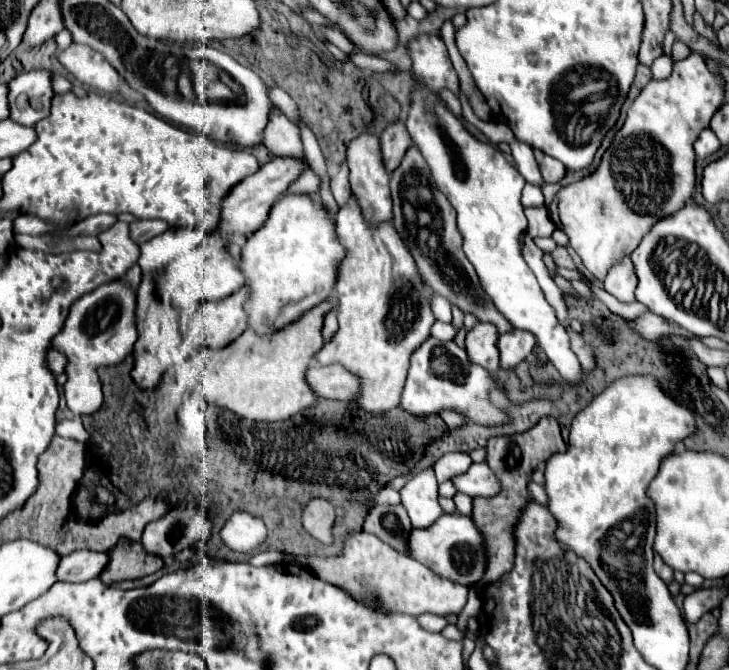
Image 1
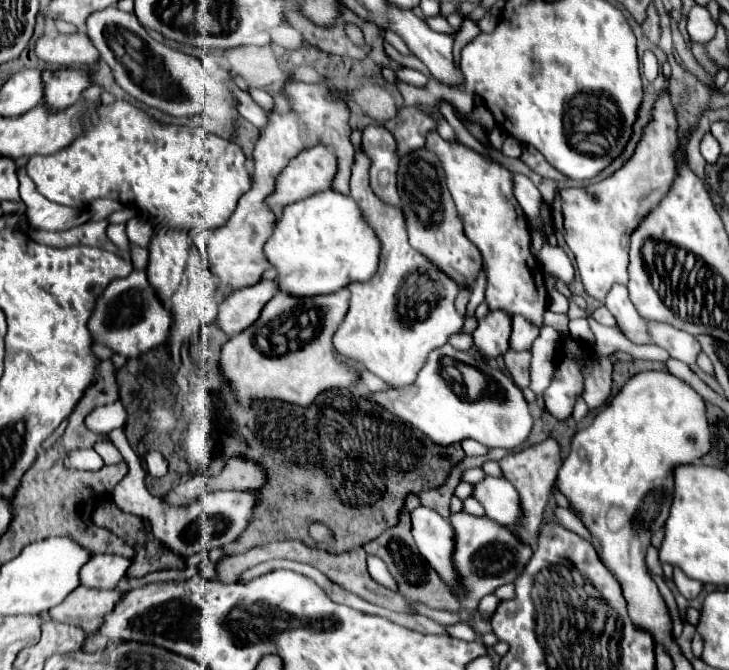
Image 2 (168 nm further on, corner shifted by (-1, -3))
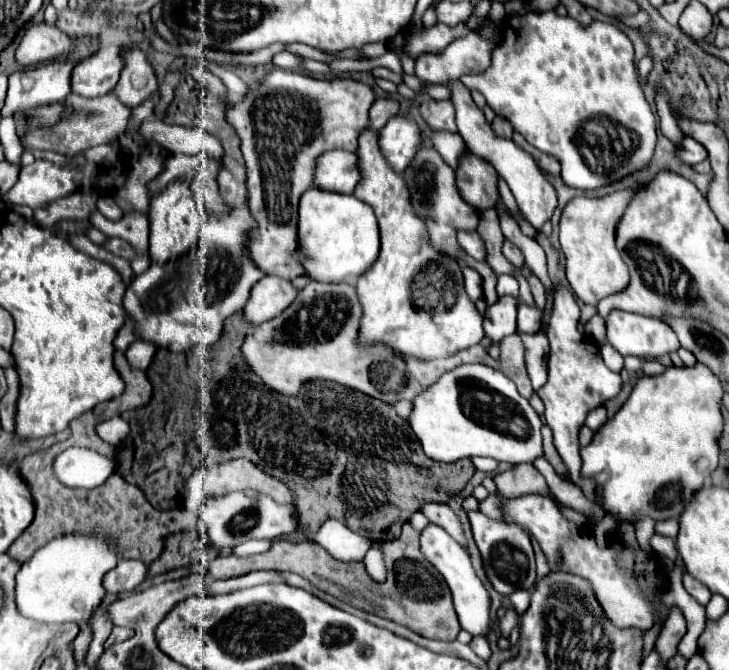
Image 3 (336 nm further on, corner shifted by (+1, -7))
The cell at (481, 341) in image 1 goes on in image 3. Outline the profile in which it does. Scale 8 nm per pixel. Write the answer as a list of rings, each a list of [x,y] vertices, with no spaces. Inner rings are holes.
[[[501,297],[493,307],[485,311],[485,337],[491,339],[491,343],[501,343],[503,337],[517,331],[517,299],[513,297]]]

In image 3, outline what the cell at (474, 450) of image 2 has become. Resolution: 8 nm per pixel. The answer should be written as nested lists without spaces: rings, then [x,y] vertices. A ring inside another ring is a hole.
[[[471,457],[471,463],[483,473],[493,473],[497,469],[497,461],[491,457]]]

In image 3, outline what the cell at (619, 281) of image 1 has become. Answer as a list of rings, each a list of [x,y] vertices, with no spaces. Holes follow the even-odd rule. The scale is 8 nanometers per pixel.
[[[611,309],[607,315],[607,337],[621,355],[635,357],[661,357],[681,347],[667,323],[621,309]]]

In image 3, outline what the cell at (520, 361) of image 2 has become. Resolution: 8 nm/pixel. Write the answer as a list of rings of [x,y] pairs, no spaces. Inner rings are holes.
[[[351,281],[329,285],[329,287],[325,287],[323,283],[307,283],[303,289],[299,289],[297,299],[281,315],[277,315],[267,323],[257,325],[245,335],[241,353],[245,363],[251,367],[251,371],[267,387],[289,397],[295,397],[301,385],[313,379],[325,379],[325,381],[331,379],[339,385],[357,389],[385,403],[397,399],[411,401],[413,395],[429,387],[429,383],[433,383],[437,375],[463,363],[483,363],[493,369],[499,369],[517,385],[517,391],[525,399],[529,399],[535,393],[527,375],[525,345],[517,333],[501,341],[499,361],[491,359],[481,345],[463,349],[461,353],[447,359],[419,361],[413,357],[397,355],[395,351],[389,351],[389,347],[385,345],[371,345],[359,349],[355,343],[359,317],[361,317],[361,307],[357,303],[355,285]]]

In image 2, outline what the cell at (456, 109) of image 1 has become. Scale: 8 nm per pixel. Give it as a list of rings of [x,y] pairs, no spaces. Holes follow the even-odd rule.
[[[402,67],[396,71],[397,77],[406,83],[417,87],[425,87],[426,76],[420,71],[408,67]]]

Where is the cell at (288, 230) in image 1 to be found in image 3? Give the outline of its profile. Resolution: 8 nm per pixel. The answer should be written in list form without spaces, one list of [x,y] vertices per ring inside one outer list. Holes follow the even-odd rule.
[[[307,189],[299,203],[297,221],[299,249],[297,261],[305,267],[305,277],[317,283],[341,283],[349,275],[363,275],[379,255],[379,227],[373,209],[355,195]]]

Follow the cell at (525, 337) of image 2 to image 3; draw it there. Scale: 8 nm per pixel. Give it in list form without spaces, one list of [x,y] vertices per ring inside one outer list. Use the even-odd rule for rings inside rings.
[[[525,303],[519,305],[519,317],[517,317],[517,333],[537,333],[541,321],[541,311],[537,307],[529,307]]]

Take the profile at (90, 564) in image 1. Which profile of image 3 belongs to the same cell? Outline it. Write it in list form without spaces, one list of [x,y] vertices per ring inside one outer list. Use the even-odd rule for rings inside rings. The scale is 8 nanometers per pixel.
[[[119,561],[117,567],[105,573],[103,587],[107,593],[133,591],[147,577],[147,565],[141,561]]]

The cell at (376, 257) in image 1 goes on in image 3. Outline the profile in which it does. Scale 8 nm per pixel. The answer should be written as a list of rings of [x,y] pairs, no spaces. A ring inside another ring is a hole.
[[[365,129],[359,135],[357,157],[361,181],[357,183],[353,195],[373,207],[381,229],[381,251],[377,263],[373,263],[373,267],[369,267],[369,271],[365,271],[365,275],[361,275],[361,279],[357,281],[357,297],[363,309],[357,345],[367,347],[381,343],[391,347],[393,351],[399,351],[401,355],[413,355],[421,361],[449,357],[461,349],[477,345],[483,339],[483,315],[477,313],[475,305],[465,295],[461,267],[453,257],[441,255],[433,251],[433,247],[429,247],[429,241],[425,239],[425,225],[421,225],[421,219],[417,219],[413,211],[405,181],[401,179],[401,175],[391,171],[377,147],[377,131]]]

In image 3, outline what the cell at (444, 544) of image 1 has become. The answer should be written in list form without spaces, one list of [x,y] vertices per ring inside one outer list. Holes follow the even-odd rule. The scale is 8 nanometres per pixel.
[[[469,511],[467,515],[471,521],[473,539],[477,543],[481,559],[483,559],[485,575],[491,581],[493,589],[501,595],[509,595],[517,589],[531,589],[537,577],[535,577],[535,555],[533,555],[529,535],[517,525],[493,521],[493,519],[481,515],[479,511]]]

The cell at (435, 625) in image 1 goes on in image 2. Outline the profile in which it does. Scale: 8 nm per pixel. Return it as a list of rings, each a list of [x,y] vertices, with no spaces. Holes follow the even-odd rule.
[[[459,623],[459,625],[447,627],[447,629],[449,629],[449,633],[451,633],[453,637],[457,637],[457,639],[463,639],[463,641],[475,641],[475,639],[477,639],[475,631],[473,631],[467,623]]]

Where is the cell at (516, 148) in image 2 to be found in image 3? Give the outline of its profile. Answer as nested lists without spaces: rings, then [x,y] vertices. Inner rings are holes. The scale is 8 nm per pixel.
[[[447,81],[445,83],[451,91],[451,101],[455,105],[455,113],[457,113],[457,127],[459,133],[463,135],[469,151],[477,157],[487,159],[497,173],[507,181],[507,185],[511,187],[519,209],[523,211],[523,215],[531,221],[531,225],[535,229],[541,231],[541,227],[551,219],[555,207],[557,207],[557,195],[555,189],[551,187],[551,183],[545,179],[545,175],[541,173],[541,169],[537,167],[537,163],[531,159],[531,155],[527,155],[523,149],[519,149],[511,139],[501,139],[493,133],[491,125],[485,121],[483,111],[473,103],[469,89],[461,83],[461,81]]]

